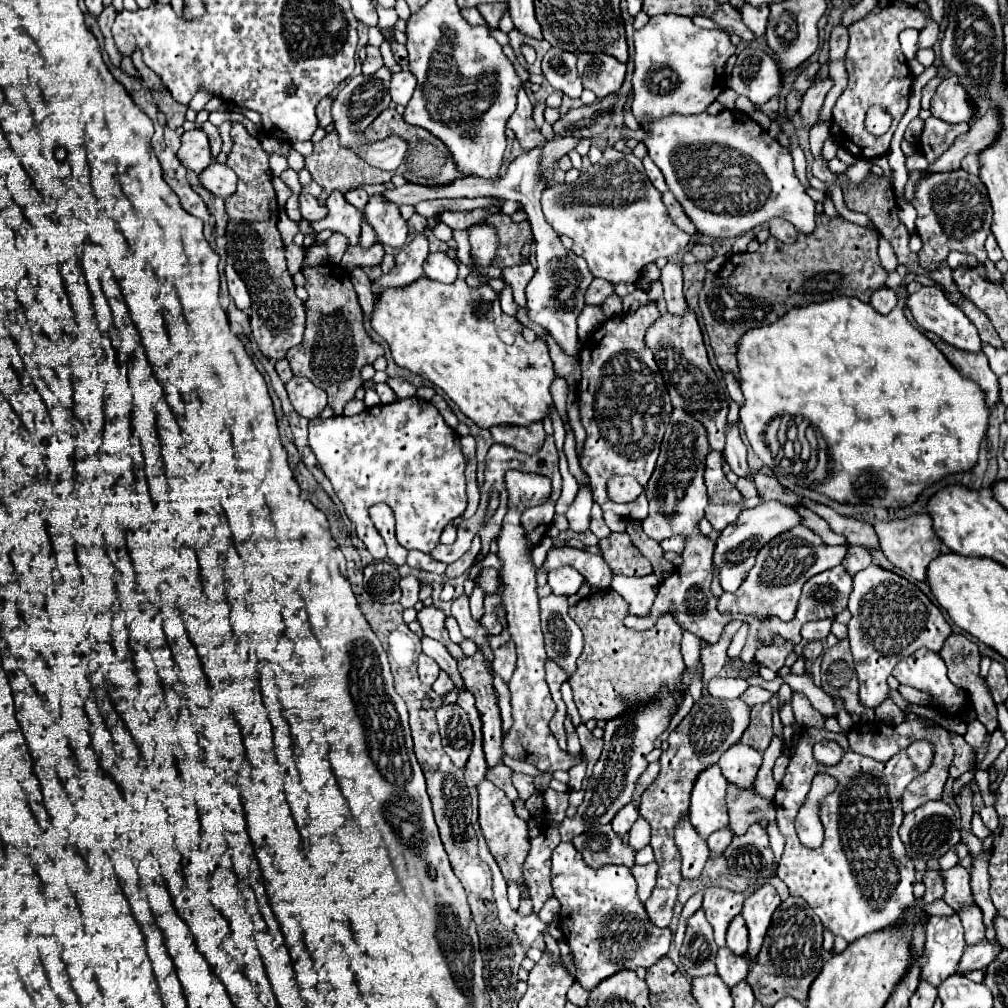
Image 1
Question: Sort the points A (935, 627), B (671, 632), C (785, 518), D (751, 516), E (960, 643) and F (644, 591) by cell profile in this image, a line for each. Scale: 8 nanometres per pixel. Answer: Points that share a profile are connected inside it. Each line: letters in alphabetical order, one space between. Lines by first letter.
A
B
C D
E
F

